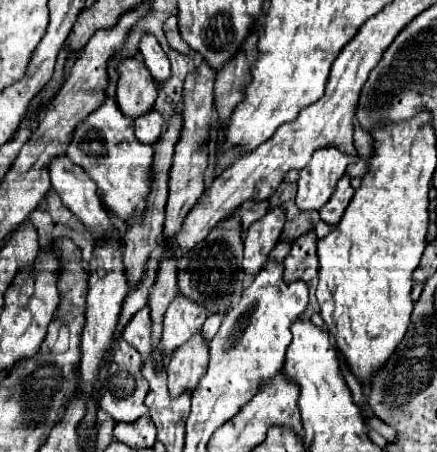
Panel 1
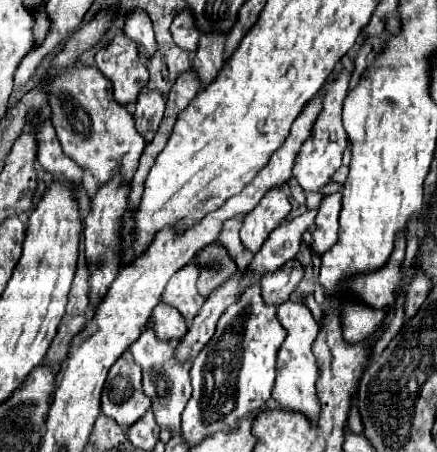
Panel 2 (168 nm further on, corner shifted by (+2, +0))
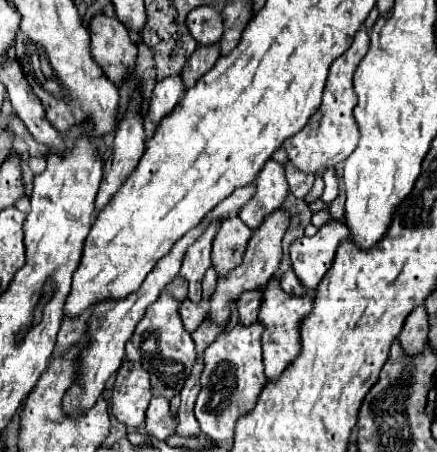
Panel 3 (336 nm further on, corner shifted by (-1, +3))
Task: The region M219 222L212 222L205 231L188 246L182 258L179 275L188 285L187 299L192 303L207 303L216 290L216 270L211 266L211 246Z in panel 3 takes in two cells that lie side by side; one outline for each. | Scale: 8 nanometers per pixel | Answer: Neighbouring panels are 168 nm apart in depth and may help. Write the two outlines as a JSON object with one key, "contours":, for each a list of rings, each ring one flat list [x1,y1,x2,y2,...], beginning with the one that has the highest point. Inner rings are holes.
{"contours":[[[212,222,208,225,205,231,188,246,182,258,179,275,187,282,187,299,192,303,203,303,201,283,204,274,211,266,211,246,218,226,219,222]],[[210,266,206,274,204,274,201,283,203,303,207,303,210,298,212,298,213,292,216,290,218,279,219,277,217,277,216,270,213,270,213,267]]]}

